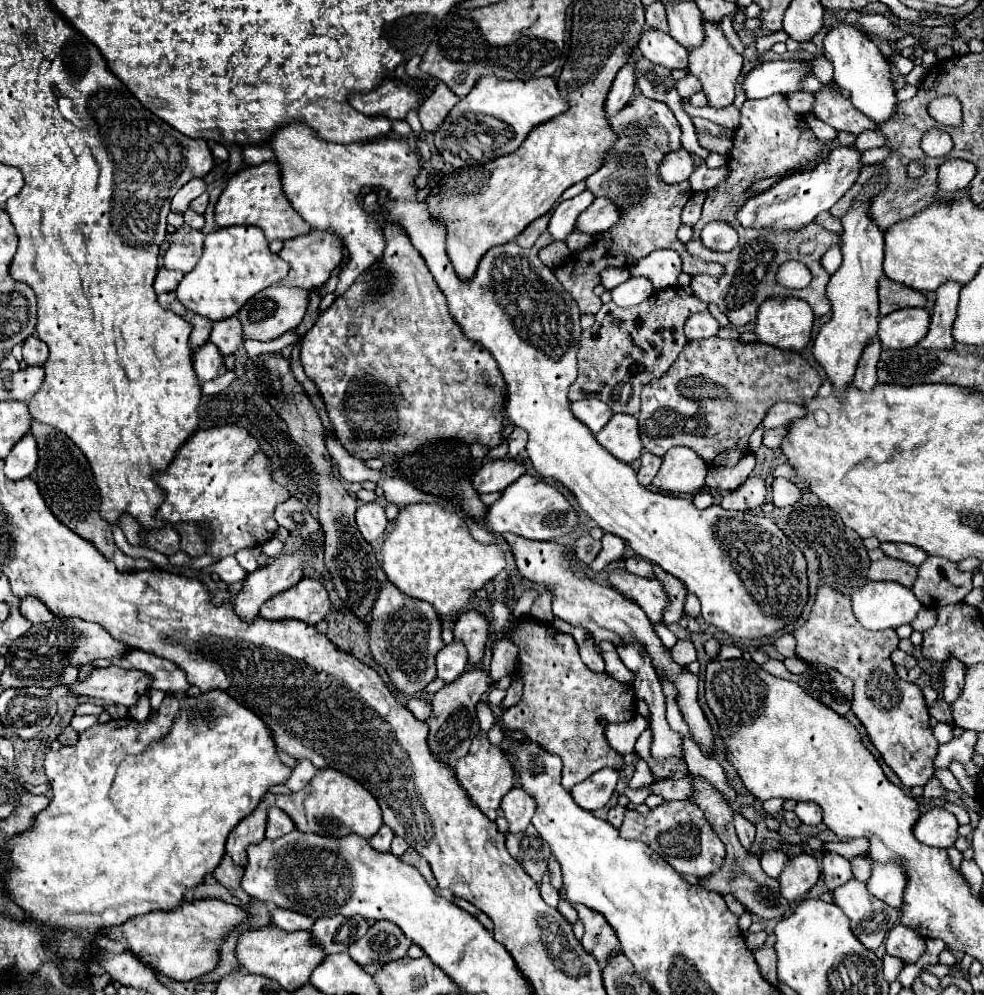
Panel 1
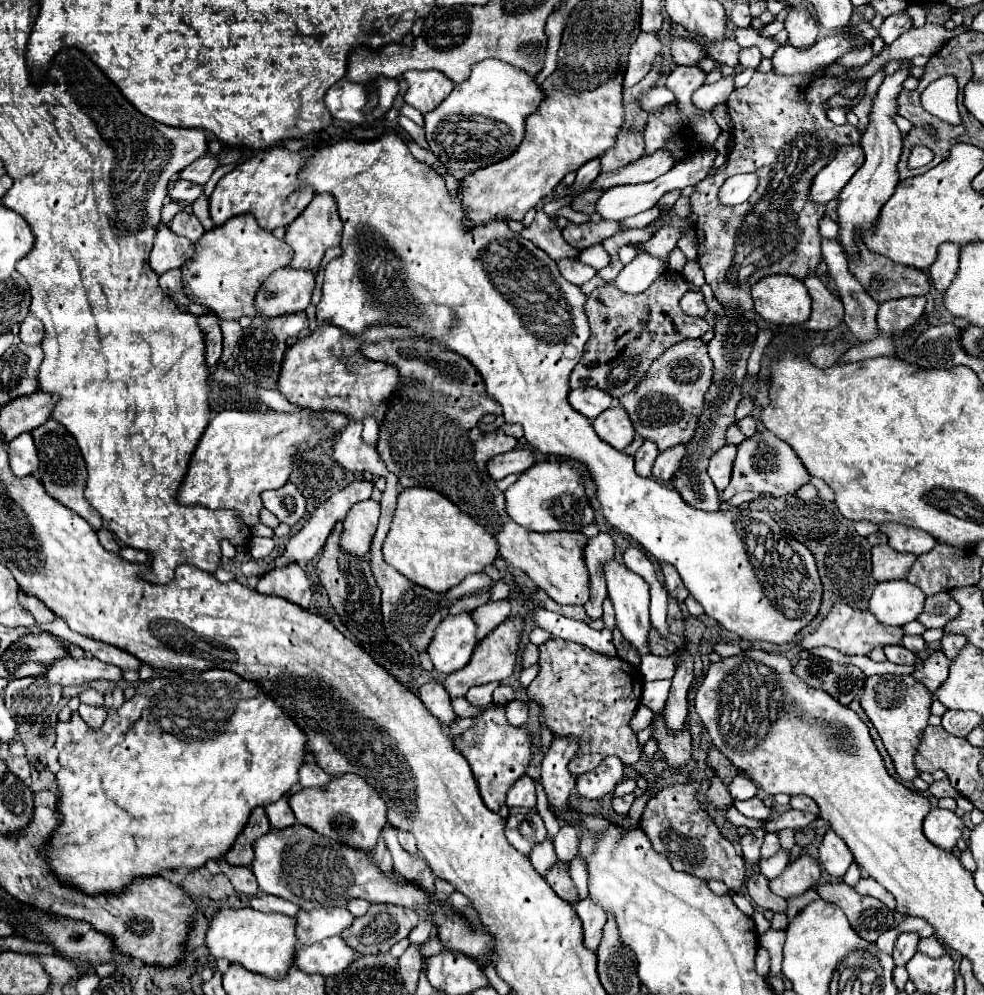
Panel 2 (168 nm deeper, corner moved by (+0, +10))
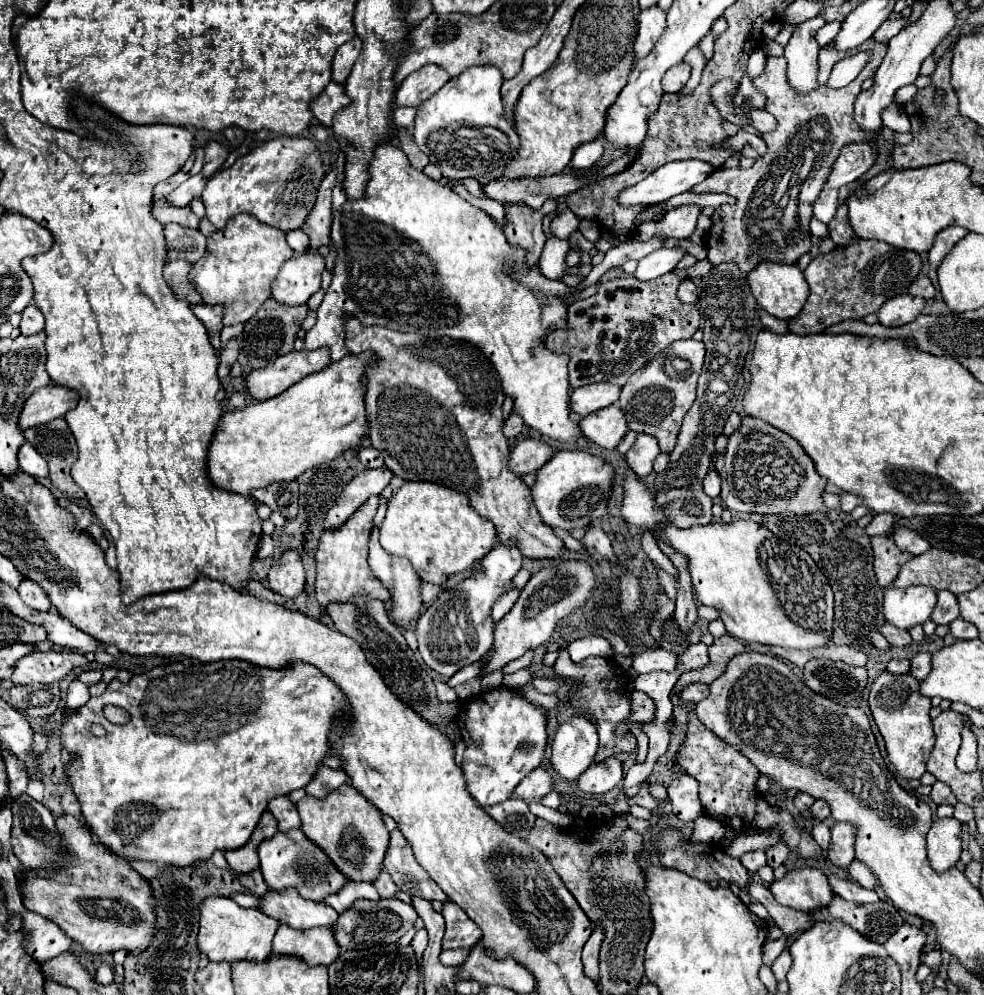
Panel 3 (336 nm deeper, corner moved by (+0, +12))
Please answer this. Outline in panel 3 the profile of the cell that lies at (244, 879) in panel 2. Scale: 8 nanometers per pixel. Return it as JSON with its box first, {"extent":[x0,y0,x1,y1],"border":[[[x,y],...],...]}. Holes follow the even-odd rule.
{"extent":[236,870,268,896],"border":[[[252,870],[252,872],[248,872],[248,874],[238,874],[236,876],[252,894],[258,894],[258,896],[262,896],[262,894],[266,894],[268,892],[268,888],[266,888],[266,882],[262,880],[262,874],[260,874],[260,870]]]}

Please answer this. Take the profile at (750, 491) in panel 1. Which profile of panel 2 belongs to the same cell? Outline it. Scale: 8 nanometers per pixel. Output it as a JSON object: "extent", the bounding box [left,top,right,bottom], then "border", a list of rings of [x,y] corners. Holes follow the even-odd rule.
{"extent":[722,428,808,500],"border":[[[760,428],[752,438],[746,438],[738,444],[738,454],[734,458],[734,470],[728,488],[722,492],[722,500],[730,500],[738,492],[758,492],[772,498],[790,498],[804,484],[808,484],[808,470],[798,460],[798,454],[790,448],[790,444],[782,442],[772,432]]]}

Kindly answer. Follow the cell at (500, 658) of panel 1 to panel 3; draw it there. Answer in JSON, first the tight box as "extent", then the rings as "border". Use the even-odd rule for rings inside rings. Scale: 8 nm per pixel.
{"extent":[566,634,614,662],"border":[[[592,634],[568,642],[566,648],[574,656],[574,662],[582,662],[588,656],[602,656],[602,658],[612,658],[614,656],[612,646],[604,638],[592,636]]]}

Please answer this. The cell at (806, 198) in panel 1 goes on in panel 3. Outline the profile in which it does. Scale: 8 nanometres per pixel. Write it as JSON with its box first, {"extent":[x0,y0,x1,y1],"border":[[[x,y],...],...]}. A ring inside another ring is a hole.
{"extent":[824,142,876,190],"border":[[[866,142],[850,144],[842,148],[838,160],[832,166],[832,172],[824,184],[826,190],[840,190],[846,184],[856,182],[866,170],[876,162],[876,152]]]}

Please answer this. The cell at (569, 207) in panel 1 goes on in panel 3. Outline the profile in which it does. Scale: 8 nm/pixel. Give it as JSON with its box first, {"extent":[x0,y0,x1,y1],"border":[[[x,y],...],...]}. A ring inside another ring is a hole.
{"extent":[570,140,604,170],"border":[[[594,140],[576,148],[570,164],[578,170],[586,170],[586,168],[592,168],[602,158],[602,154],[604,154],[604,144],[600,140]]]}

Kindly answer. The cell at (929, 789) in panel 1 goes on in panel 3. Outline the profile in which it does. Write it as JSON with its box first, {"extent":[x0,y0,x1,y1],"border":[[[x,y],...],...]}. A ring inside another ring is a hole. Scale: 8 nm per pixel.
{"extent":[930,782,958,806],"border":[[[936,782],[936,784],[932,786],[930,798],[932,798],[932,802],[936,802],[936,804],[952,804],[952,806],[958,804],[954,792],[952,792],[950,786],[946,786],[944,782]]]}

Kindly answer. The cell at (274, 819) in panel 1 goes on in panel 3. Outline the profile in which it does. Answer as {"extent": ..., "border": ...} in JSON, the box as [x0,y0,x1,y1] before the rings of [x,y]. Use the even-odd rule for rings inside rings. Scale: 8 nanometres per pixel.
{"extent":[268,796,300,832],"border":[[[278,796],[268,802],[268,810],[278,820],[278,830],[288,832],[292,828],[300,828],[300,816],[296,806],[288,800],[288,796]]]}

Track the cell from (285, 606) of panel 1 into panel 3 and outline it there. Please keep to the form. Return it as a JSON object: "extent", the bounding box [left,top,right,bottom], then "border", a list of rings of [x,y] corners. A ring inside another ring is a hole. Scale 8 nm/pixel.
{"extent":[268,550,304,600],"border":[[[286,550],[278,562],[268,570],[268,588],[286,600],[292,600],[304,592],[304,566],[294,550]]]}

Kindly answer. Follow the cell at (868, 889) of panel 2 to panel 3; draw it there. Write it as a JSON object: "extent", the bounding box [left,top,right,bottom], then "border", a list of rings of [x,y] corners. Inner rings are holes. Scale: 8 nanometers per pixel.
{"extent":[828,876,880,904],"border":[[[830,876],[828,882],[830,882],[832,890],[834,890],[838,896],[842,896],[842,898],[846,898],[846,900],[850,900],[850,902],[866,904],[866,902],[878,902],[878,900],[880,900],[880,896],[878,896],[876,890],[862,888],[862,886],[856,884],[856,882],[840,880],[838,876]]]}

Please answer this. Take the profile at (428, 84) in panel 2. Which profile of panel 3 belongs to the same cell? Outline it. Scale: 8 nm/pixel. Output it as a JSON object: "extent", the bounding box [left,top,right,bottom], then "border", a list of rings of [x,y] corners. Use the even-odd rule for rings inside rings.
{"extent":[396,66,450,108],"border":[[[424,66],[404,78],[396,92],[398,106],[414,106],[420,108],[428,98],[432,98],[446,82],[450,80],[448,72],[440,66]]]}

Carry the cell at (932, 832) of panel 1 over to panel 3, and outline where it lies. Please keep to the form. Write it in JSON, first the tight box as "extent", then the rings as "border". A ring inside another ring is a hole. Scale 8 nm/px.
{"extent":[926,816,962,872],"border":[[[950,816],[950,818],[936,818],[926,834],[928,842],[928,858],[934,870],[942,872],[952,868],[960,860],[962,842],[960,842],[962,824]]]}

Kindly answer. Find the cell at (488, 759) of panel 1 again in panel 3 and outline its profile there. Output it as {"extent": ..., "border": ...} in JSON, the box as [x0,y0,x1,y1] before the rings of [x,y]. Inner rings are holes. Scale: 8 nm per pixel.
{"extent":[456,686,546,806],"border":[[[500,686],[496,690],[480,692],[462,706],[456,724],[466,742],[462,770],[472,798],[480,806],[502,804],[510,798],[518,782],[540,766],[546,750],[546,710],[526,702],[518,690]]]}

